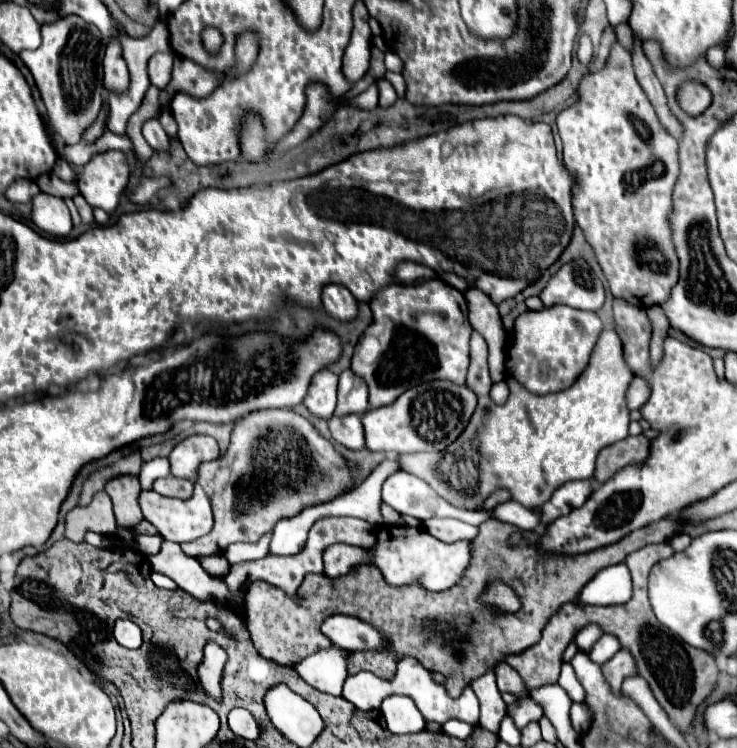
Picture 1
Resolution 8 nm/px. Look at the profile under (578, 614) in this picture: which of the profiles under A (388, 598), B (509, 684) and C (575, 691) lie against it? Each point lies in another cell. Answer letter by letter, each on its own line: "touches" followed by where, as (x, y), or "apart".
A: touches (541, 632)
B: touches (517, 673)
C: touches (559, 672)

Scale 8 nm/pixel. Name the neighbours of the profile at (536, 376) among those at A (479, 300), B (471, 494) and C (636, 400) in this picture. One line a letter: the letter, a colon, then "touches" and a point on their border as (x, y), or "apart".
A: touches (505, 358)
B: touches (566, 387)
C: apart

